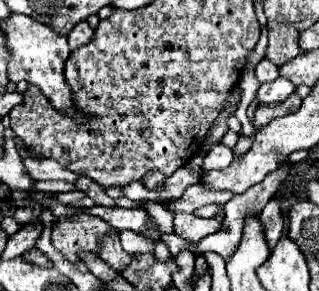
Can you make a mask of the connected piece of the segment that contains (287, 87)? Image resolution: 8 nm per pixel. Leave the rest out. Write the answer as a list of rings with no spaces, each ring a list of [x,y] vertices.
[[[277,78],[273,82],[261,84],[257,98],[261,104],[273,104],[273,102],[283,102],[295,92],[295,86],[287,78]]]

